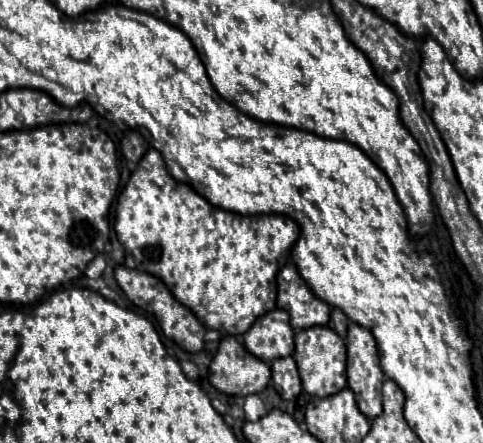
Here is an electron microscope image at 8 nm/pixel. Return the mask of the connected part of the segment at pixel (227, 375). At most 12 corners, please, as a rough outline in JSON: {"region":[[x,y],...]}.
{"region":[[234,337],[220,341],[210,383],[228,395],[262,393],[270,367]]}

